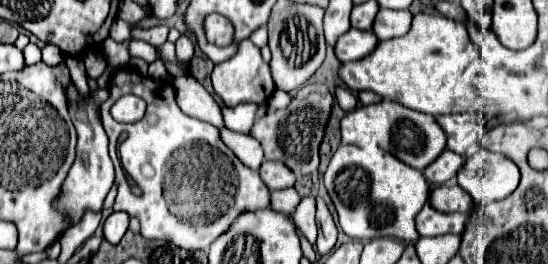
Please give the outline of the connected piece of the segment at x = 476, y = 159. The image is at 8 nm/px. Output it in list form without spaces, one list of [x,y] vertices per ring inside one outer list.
[[[479,149],[469,155],[457,173],[457,183],[467,191],[475,205],[501,201],[519,185],[519,167],[505,155]]]

